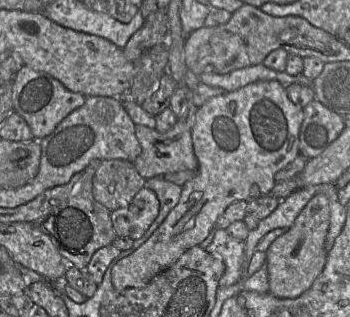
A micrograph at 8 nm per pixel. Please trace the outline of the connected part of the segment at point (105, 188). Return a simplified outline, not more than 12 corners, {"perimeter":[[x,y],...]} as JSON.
{"perimeter":[[102,160],[97,202],[127,206],[145,182],[133,162]]}

